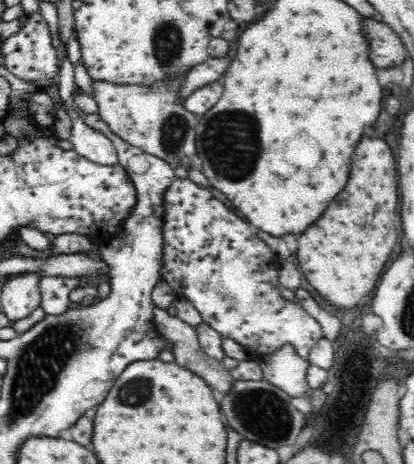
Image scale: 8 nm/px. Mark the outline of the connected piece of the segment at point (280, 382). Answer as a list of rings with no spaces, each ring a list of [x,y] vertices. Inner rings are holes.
[[[291,345],[281,346],[273,355],[257,362],[263,370],[264,380],[284,390],[292,398],[308,398],[311,394],[313,388],[307,383],[310,360],[298,357]]]

